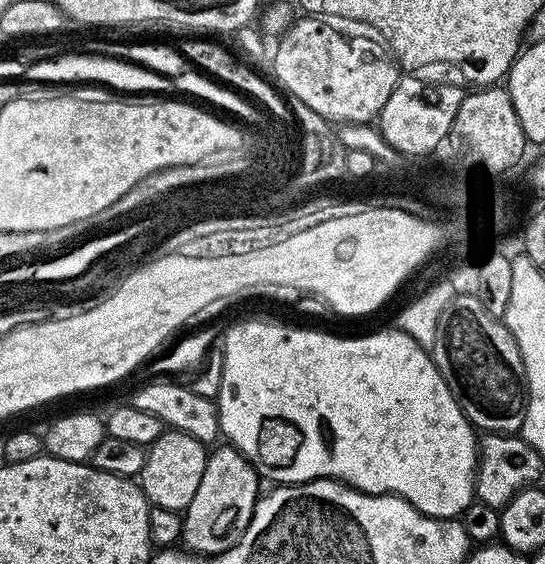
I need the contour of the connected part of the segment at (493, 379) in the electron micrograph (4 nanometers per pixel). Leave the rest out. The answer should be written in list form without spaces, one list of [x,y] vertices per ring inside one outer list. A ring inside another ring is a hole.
[[[453,295],[452,301],[434,321],[436,341],[430,344],[430,355],[442,374],[450,394],[458,402],[468,423],[485,433],[519,433],[528,397],[524,383],[524,364],[520,360],[518,342],[503,319],[492,316],[482,306],[479,295]]]

